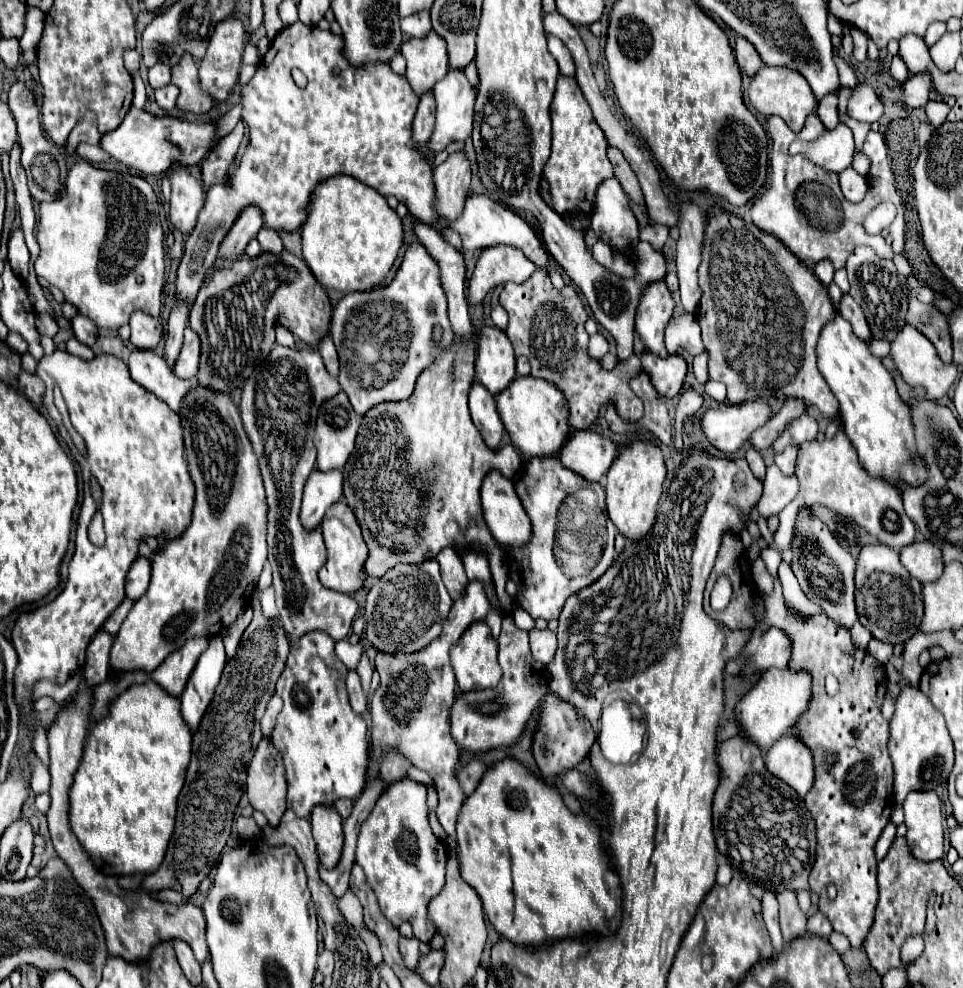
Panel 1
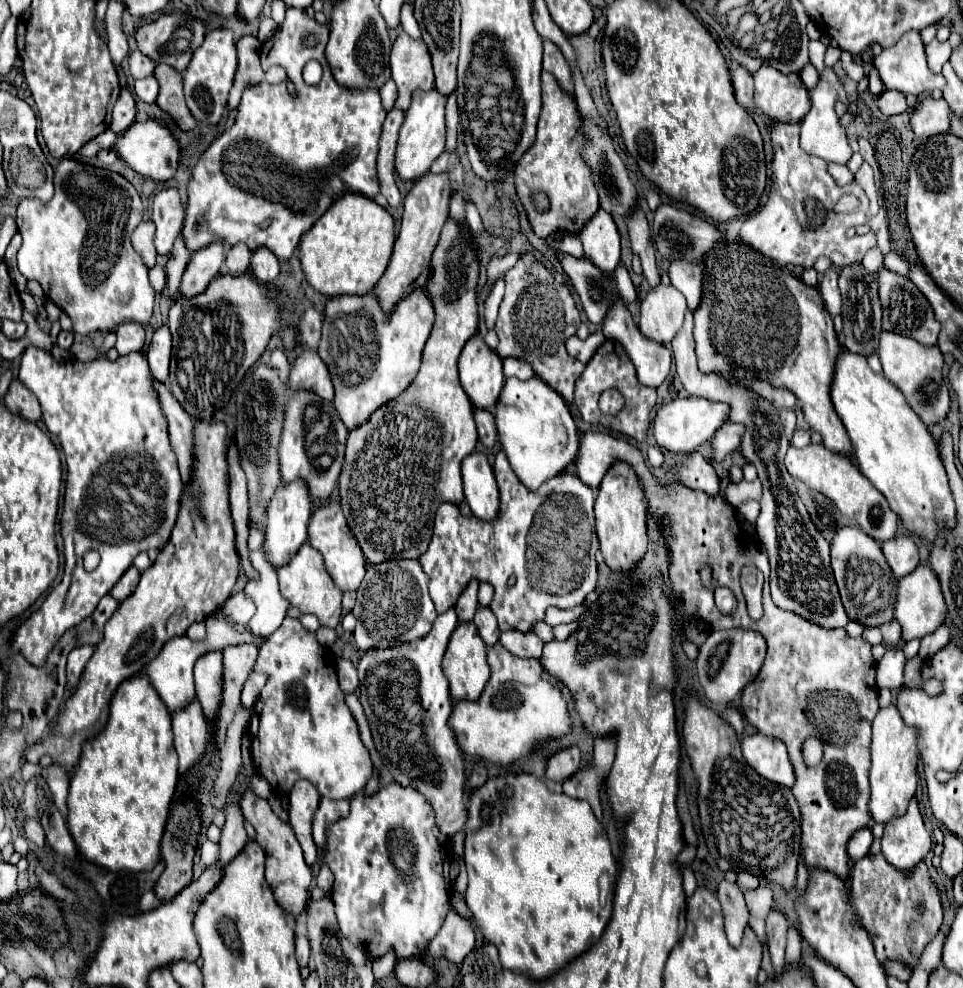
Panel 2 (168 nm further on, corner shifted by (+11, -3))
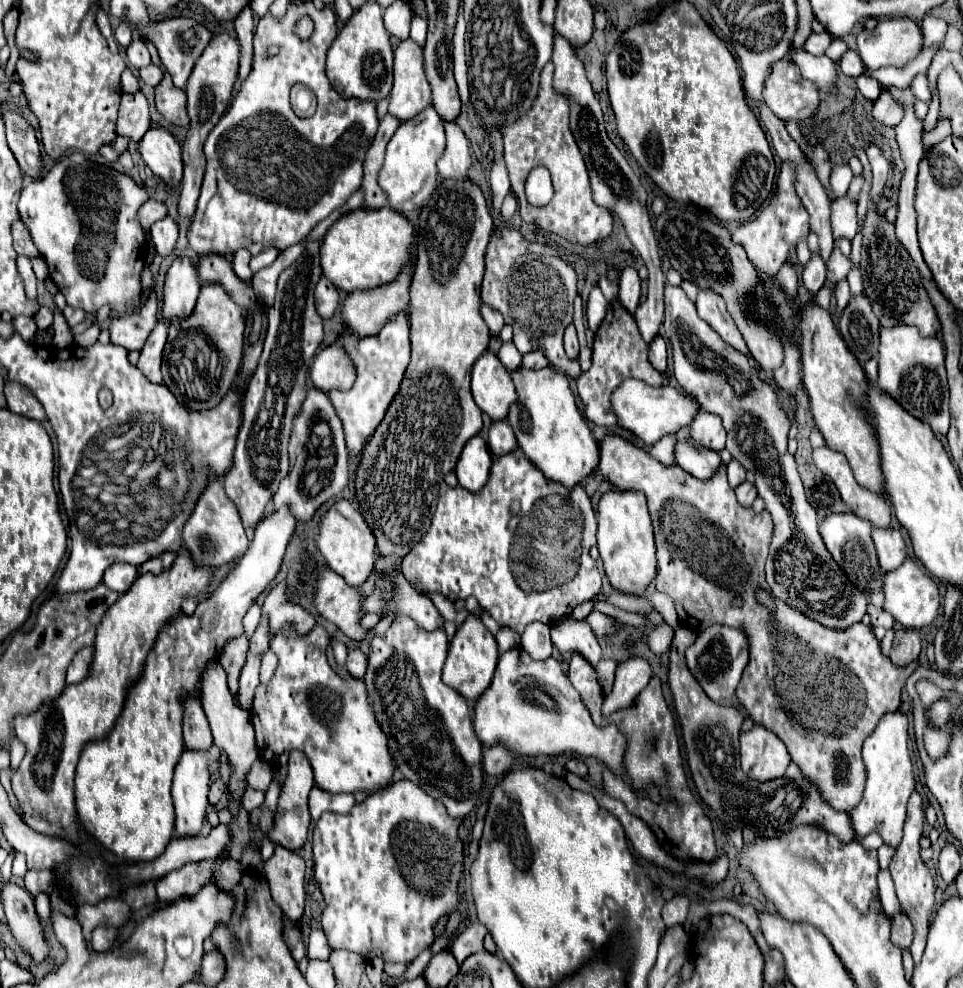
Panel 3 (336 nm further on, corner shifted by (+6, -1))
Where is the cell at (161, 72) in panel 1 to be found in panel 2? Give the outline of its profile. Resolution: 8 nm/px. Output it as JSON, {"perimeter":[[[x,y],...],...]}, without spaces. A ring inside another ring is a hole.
{"perimeter":[[[135,50],[135,52],[129,54],[129,74],[135,80],[153,76],[153,70],[155,70],[155,64],[153,64],[151,58],[145,58],[145,54],[141,54],[139,50]]]}

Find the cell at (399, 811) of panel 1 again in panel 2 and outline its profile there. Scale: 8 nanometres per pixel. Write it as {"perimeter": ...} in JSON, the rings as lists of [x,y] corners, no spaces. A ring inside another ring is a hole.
{"perimeter":[[[389,782],[373,796],[355,796],[351,800],[349,816],[339,818],[329,828],[327,838],[329,850],[323,860],[335,876],[331,898],[341,934],[365,942],[365,952],[373,960],[383,956],[389,948],[395,948],[399,958],[421,958],[423,950],[437,936],[447,912],[451,910],[449,860],[445,858],[443,870],[439,830],[427,800],[409,786],[405,788],[397,782]]]}

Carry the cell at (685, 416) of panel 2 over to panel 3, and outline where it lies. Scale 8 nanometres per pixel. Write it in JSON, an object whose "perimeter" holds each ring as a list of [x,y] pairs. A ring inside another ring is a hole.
{"perimeter":[[[626,378],[618,384],[618,388],[610,394],[610,406],[618,426],[630,430],[648,446],[666,434],[676,434],[680,428],[686,428],[692,422],[696,410],[700,408],[692,396],[678,392],[672,386],[652,388],[636,378]]]}

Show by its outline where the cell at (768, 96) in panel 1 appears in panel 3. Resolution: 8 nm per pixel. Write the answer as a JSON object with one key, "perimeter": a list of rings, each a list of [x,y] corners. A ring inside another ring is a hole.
{"perimeter":[[[782,58],[772,66],[764,82],[764,100],[778,118],[802,122],[816,114],[820,94],[810,80],[802,78],[790,58]]]}

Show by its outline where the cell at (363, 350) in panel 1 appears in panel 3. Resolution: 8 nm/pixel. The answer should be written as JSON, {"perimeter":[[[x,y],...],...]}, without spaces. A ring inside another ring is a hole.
{"perimeter":[[[400,312],[398,316],[388,320],[376,336],[354,338],[346,330],[340,336],[340,344],[348,350],[350,358],[356,364],[356,382],[350,390],[330,390],[328,398],[334,406],[334,410],[338,412],[338,418],[342,420],[348,456],[358,464],[358,458],[362,456],[362,448],[366,446],[366,440],[372,436],[374,428],[382,422],[382,416],[386,414],[392,398],[396,396],[402,376],[406,372],[406,366],[410,362],[408,314]]]}

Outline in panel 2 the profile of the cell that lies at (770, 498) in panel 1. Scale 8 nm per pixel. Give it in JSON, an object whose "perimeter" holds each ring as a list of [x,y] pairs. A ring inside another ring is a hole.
{"perimeter":[[[741,480],[739,484],[727,484],[727,500],[731,506],[741,506],[747,500],[761,500],[761,482]]]}

